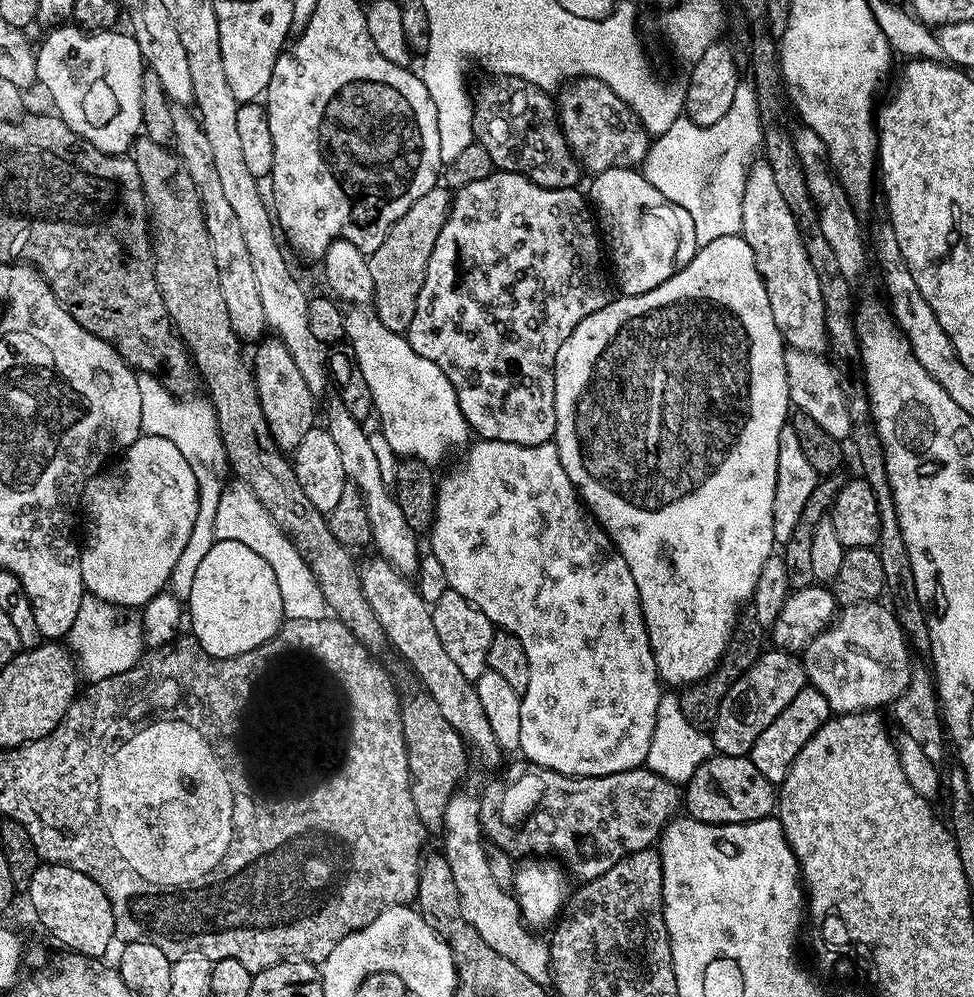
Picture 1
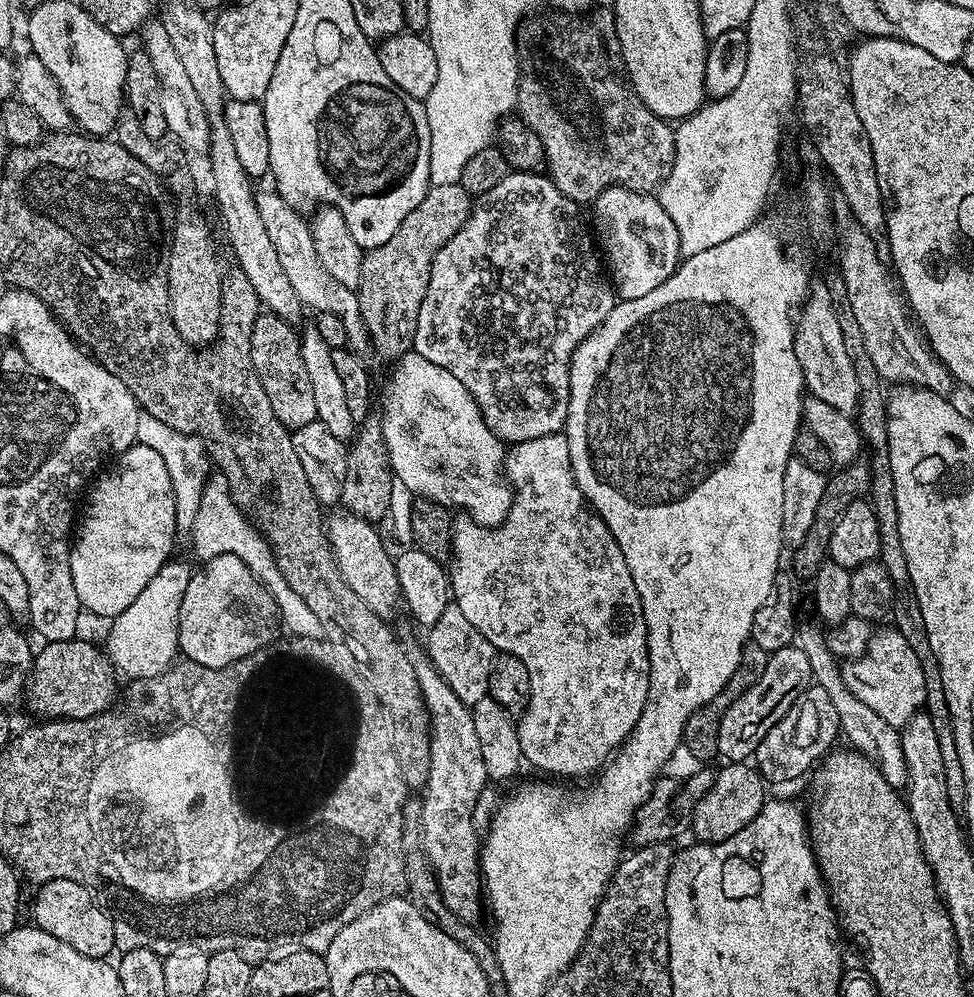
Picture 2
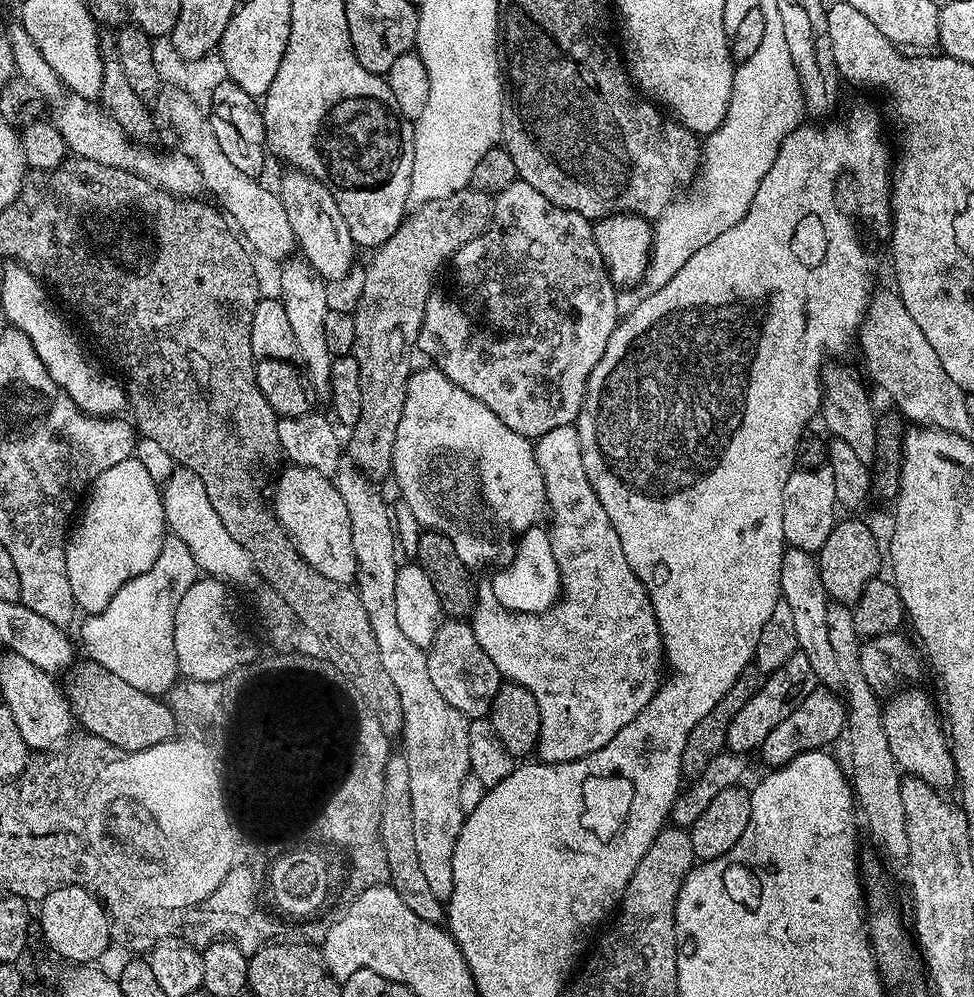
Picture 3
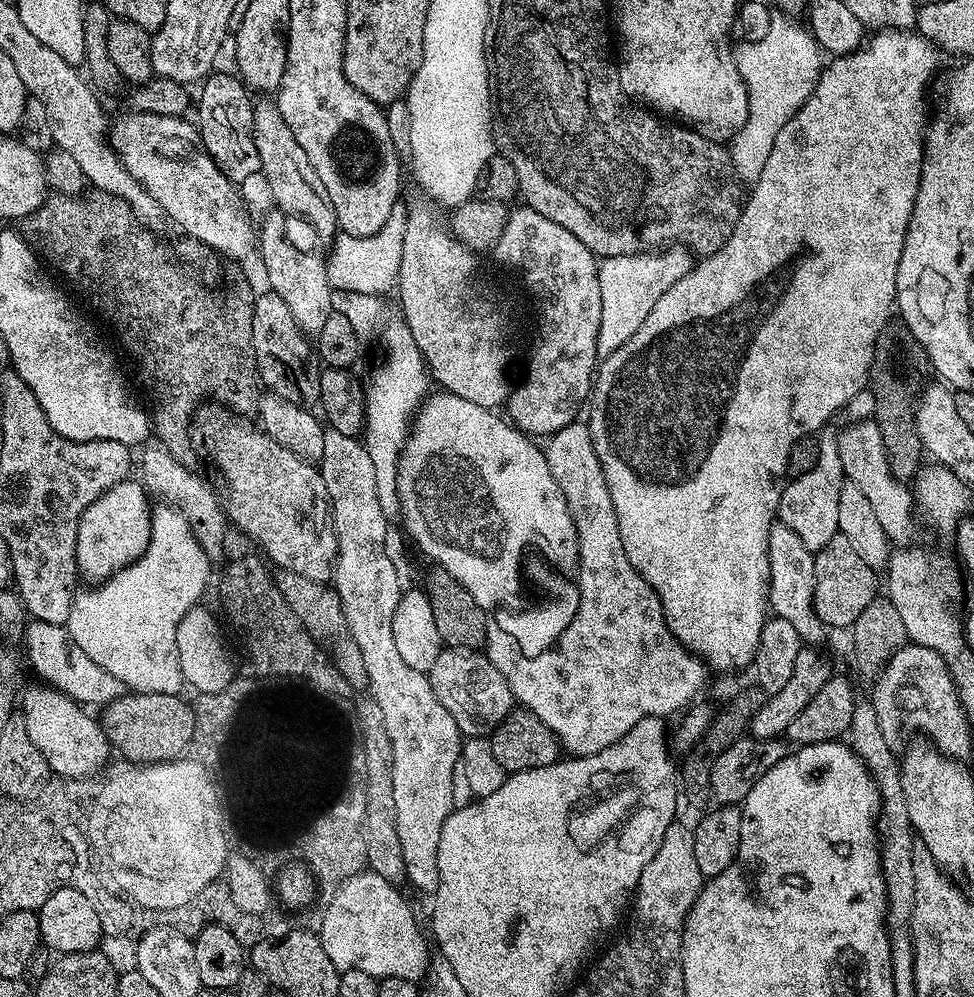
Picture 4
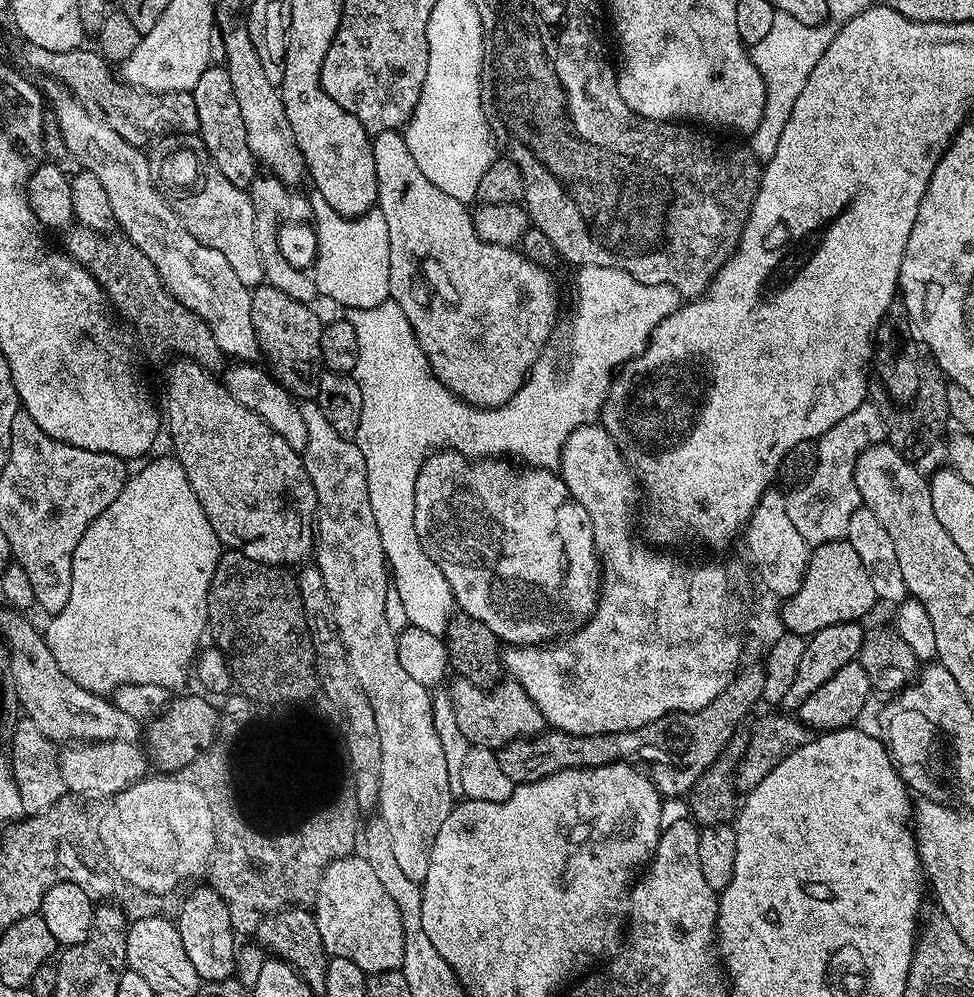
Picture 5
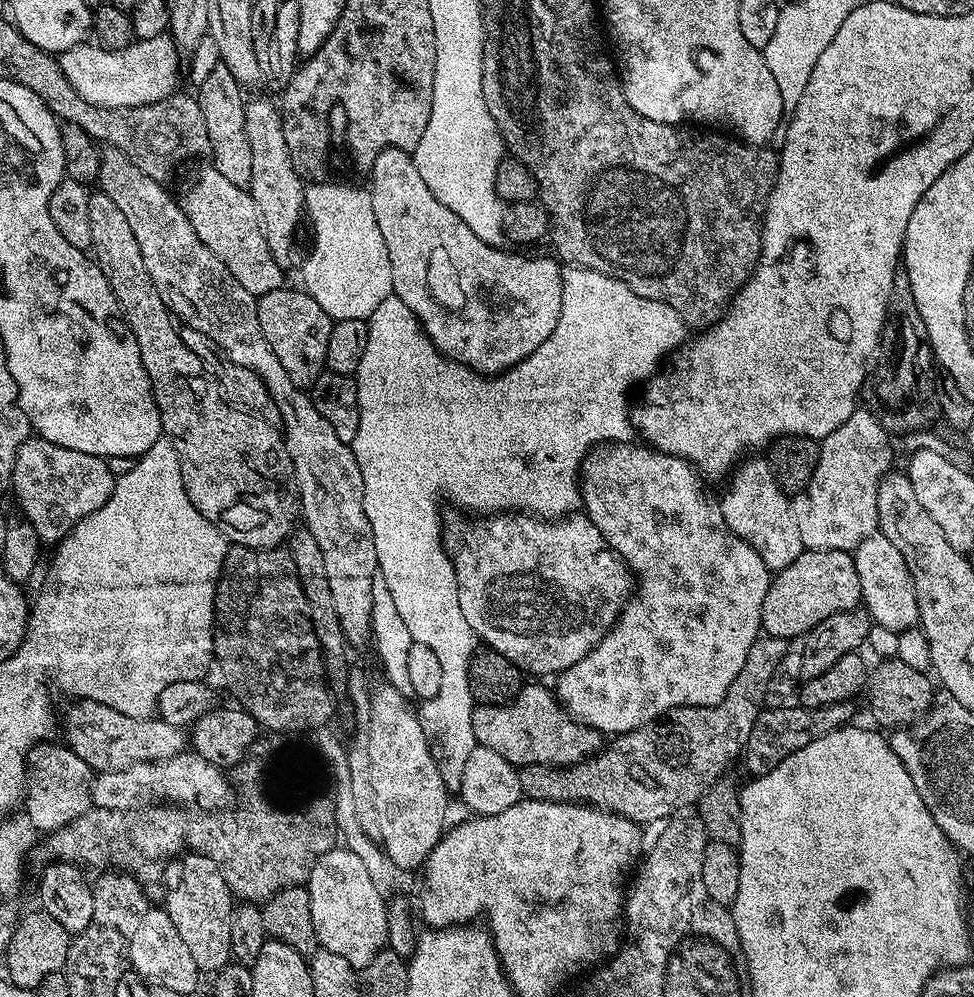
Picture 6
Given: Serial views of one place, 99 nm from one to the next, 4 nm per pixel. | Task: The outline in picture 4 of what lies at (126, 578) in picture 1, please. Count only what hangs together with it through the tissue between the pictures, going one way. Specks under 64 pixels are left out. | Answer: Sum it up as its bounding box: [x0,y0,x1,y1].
[76,478,152,582]

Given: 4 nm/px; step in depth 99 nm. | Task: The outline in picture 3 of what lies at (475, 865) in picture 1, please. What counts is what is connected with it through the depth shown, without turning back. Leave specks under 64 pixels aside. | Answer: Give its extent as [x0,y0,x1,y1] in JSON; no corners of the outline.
[334,466,470,902]

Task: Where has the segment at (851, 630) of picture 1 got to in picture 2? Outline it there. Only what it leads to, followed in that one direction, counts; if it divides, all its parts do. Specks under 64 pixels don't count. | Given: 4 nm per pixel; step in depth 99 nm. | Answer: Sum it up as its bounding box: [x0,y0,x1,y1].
[843,626,926,729]

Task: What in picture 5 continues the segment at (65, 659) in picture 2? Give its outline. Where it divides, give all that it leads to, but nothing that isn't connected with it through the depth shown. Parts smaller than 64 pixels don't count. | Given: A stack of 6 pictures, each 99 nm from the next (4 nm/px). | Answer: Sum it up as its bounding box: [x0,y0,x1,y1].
[146,695,220,774]

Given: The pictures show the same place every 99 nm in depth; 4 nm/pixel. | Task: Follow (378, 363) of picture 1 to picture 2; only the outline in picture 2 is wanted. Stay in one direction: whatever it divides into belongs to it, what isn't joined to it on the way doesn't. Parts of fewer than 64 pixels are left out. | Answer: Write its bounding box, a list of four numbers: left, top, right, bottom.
[256,190,512,528]

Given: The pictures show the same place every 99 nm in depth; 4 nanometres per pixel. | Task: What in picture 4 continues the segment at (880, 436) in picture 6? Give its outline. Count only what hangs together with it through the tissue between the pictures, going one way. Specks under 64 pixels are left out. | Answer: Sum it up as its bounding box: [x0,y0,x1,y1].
[779,435,846,554]

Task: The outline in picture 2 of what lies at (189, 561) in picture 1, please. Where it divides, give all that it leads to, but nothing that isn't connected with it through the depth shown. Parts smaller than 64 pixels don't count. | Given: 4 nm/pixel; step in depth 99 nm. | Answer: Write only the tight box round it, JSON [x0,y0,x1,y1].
[136,412,212,535]

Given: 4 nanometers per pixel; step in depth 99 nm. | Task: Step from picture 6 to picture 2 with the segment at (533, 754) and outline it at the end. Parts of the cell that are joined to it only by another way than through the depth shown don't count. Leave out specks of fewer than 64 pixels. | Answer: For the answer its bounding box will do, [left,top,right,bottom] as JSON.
[426,606,498,706]

